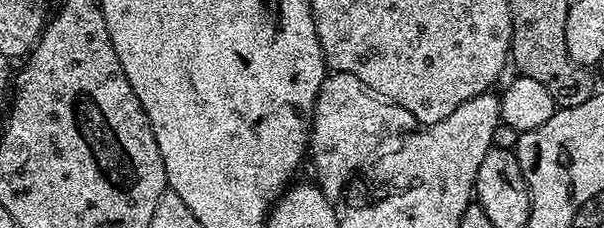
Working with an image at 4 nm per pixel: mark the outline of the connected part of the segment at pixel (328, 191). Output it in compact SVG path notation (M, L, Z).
M331 72L321 84L314 104L314 117L311 125L308 151L314 159L316 184L330 201L337 202L344 185L352 179L352 165L364 161L366 157L382 155L398 147L400 133L412 132L417 121L407 108L400 107L381 97L368 87L363 80L347 72Z

